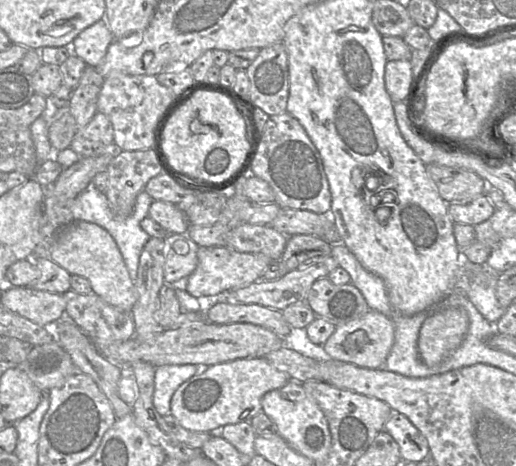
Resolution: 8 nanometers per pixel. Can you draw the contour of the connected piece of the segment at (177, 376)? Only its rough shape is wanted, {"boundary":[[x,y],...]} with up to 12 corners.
{"boundary":[[194,364],[155,369],[153,405],[171,414],[177,388],[196,375]]}

